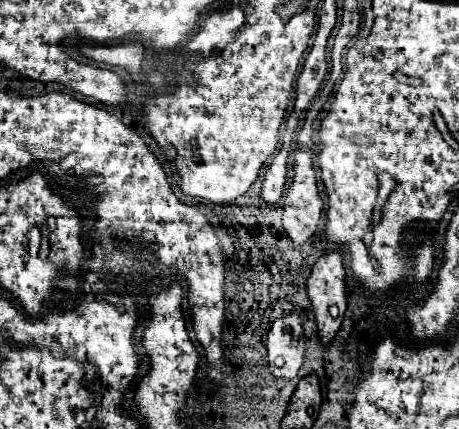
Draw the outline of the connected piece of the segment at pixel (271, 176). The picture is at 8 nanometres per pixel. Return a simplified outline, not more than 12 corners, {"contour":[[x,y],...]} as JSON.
{"contour":[[283,159],[269,165],[263,179],[263,201],[275,205],[287,185]]}

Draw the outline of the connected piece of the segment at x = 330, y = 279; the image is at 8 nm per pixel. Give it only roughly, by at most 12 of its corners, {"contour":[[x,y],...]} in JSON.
{"contour":[[325,253],[307,293],[319,335],[329,343],[347,309],[343,255]]}

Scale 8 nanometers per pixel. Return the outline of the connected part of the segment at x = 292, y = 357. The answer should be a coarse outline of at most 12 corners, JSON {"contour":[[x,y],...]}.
{"contour":[[299,315],[271,325],[267,359],[275,377],[293,379],[303,363]]}

